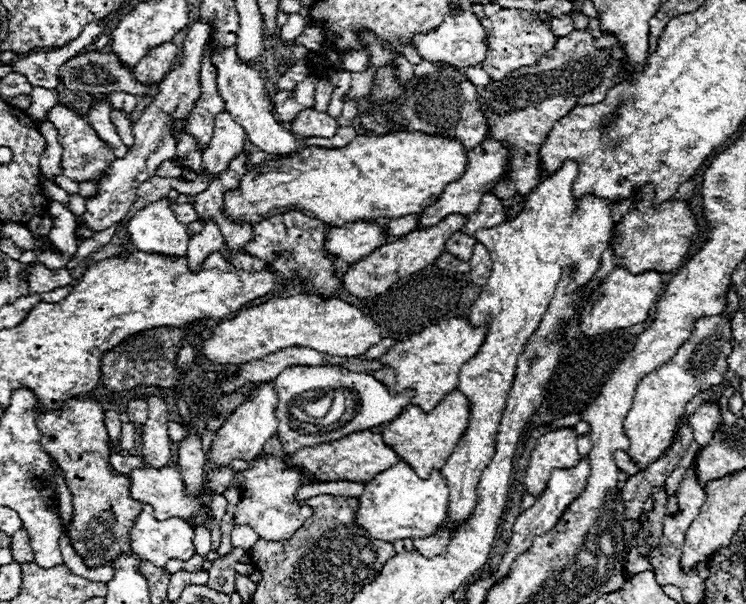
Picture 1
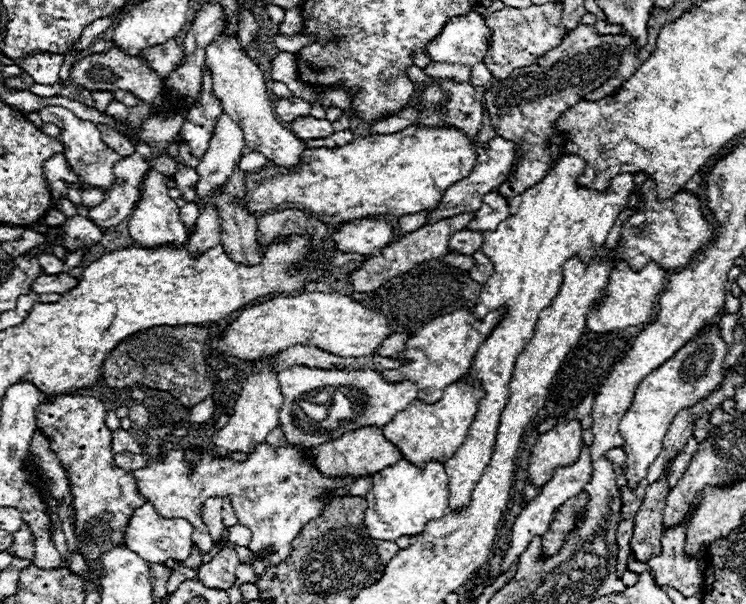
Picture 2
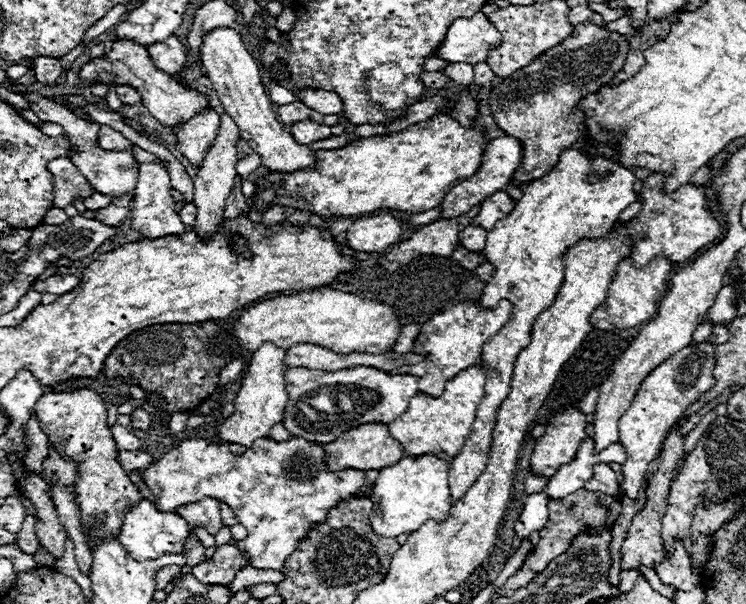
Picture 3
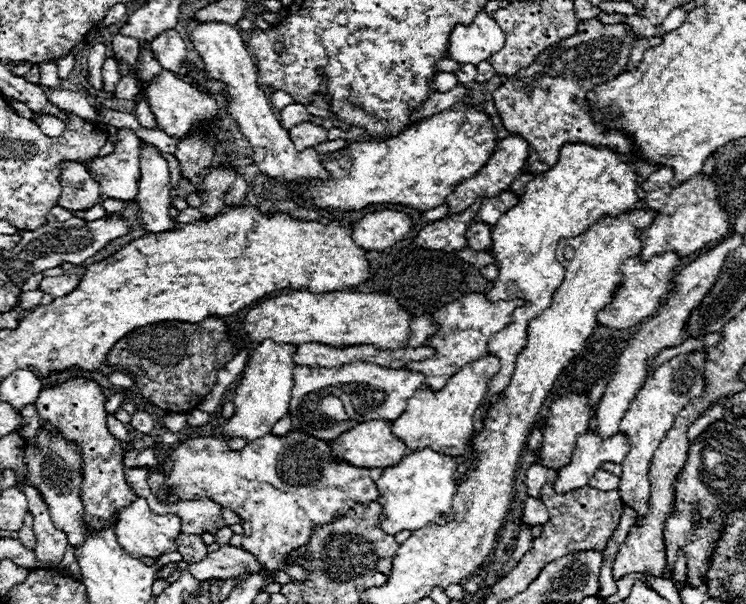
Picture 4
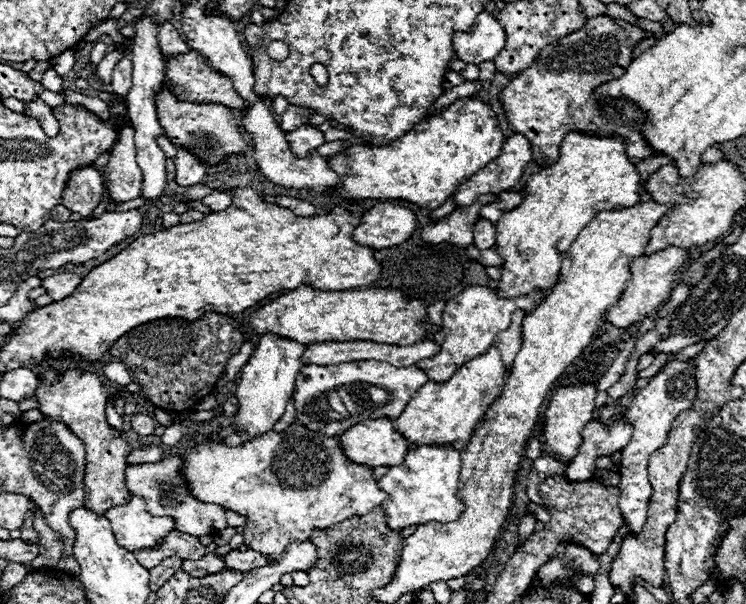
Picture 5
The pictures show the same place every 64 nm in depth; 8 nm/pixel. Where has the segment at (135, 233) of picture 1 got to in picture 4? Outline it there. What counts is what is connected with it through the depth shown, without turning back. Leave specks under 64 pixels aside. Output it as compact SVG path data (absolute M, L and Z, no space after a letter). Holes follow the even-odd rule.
M140 142L140 192L136 202L140 206L138 220L148 232L166 232L176 228L176 222L168 216L170 210L170 176L168 162L162 152L148 142Z

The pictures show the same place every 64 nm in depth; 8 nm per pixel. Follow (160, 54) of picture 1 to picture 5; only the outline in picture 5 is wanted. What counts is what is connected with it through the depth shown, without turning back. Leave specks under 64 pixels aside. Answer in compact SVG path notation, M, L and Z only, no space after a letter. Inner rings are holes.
M172 22L162 24L158 30L158 42L160 42L160 50L162 56L172 56L172 54L184 54L188 50L184 38L180 36L180 32L172 26Z

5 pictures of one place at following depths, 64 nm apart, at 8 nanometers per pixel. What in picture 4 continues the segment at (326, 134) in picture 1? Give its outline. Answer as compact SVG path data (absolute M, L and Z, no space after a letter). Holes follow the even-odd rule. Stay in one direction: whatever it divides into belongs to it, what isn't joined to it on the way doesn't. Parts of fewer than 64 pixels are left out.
M302 122L302 124L296 124L294 128L288 130L290 134L290 140L294 144L296 150L304 150L304 148L312 148L320 142L326 142L326 130L322 126L316 126L312 122Z

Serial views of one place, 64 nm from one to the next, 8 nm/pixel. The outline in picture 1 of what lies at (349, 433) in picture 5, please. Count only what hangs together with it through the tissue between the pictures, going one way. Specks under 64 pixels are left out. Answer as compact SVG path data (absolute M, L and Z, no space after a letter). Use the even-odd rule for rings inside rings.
M372 430L354 432L340 440L326 442L320 446L300 448L298 452L294 452L288 458L288 464L304 468L306 472L314 474L320 482L346 480L346 482L362 482L362 484L368 484L378 472L384 472L386 468L394 466L396 462L400 462L400 456L390 446L384 444L380 432L372 432Z

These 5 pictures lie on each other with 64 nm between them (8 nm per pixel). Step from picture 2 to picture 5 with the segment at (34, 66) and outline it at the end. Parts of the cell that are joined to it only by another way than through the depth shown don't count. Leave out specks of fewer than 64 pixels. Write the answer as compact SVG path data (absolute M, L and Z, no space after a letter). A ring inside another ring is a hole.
M48 70L44 76L42 76L42 86L46 90L52 90L52 92L60 92L62 90L62 78L54 72L54 70Z

